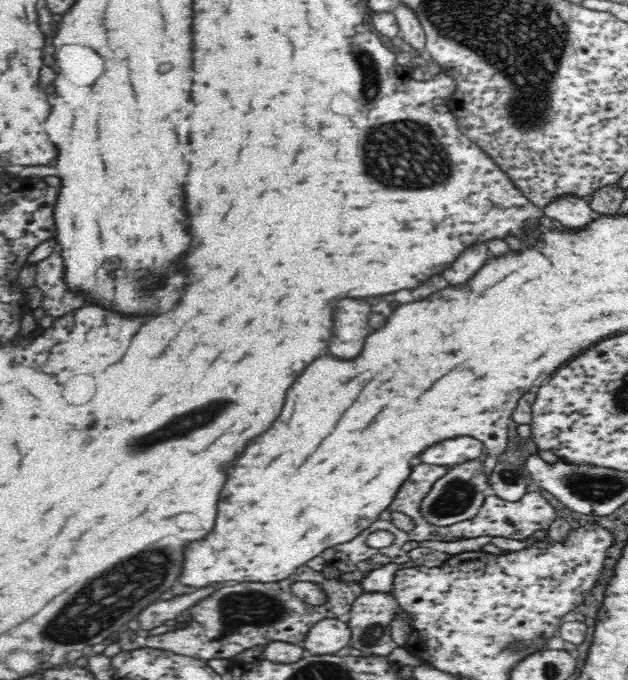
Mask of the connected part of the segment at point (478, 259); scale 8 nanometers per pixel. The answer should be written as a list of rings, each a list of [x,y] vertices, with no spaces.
[[[476,244],[476,246],[468,246],[468,250],[464,250],[464,254],[460,254],[460,258],[444,272],[444,278],[450,284],[464,284],[468,282],[476,270],[486,262],[488,258],[488,248],[486,244]]]

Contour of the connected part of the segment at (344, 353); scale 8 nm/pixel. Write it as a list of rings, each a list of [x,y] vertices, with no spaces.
[[[364,298],[340,300],[334,310],[334,330],[328,344],[330,352],[342,360],[352,360],[360,354],[364,338],[372,332],[368,326],[370,306]]]

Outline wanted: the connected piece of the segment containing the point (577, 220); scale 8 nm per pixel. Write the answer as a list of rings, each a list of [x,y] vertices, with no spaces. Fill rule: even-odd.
[[[565,193],[542,208],[550,218],[560,220],[566,228],[584,228],[594,216],[597,216],[586,198]]]

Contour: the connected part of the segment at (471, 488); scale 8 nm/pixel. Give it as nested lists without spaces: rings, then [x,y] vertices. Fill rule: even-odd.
[[[482,460],[464,462],[454,466],[452,470],[447,470],[447,474],[432,485],[430,492],[422,499],[420,512],[430,524],[450,526],[474,518],[490,493],[490,483]]]

